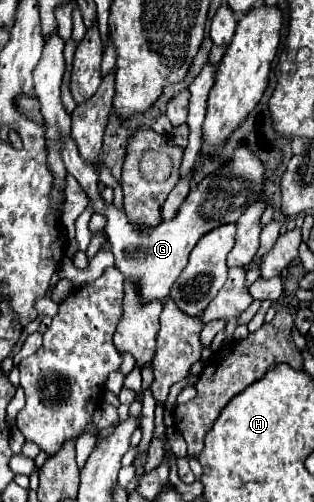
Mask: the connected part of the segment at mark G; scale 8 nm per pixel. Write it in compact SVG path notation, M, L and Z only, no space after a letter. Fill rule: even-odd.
M71 137L63 139L61 157L63 157L65 169L79 181L79 185L87 193L93 205L93 211L107 219L105 233L111 243L115 267L123 273L125 281L135 283L135 289L143 303L153 301L153 299L165 299L169 295L169 289L177 281L179 273L185 269L189 253L195 247L195 243L215 227L237 223L243 211L259 199L265 187L263 163L247 147L239 147L235 149L235 155L227 165L223 165L215 175L205 177L187 195L185 203L179 207L173 219L161 221L157 227L139 227L127 219L123 209L117 209L115 205L105 205L101 191L99 191L99 179L97 179L95 167L89 163L83 163L83 159L79 157L75 149L75 141Z

